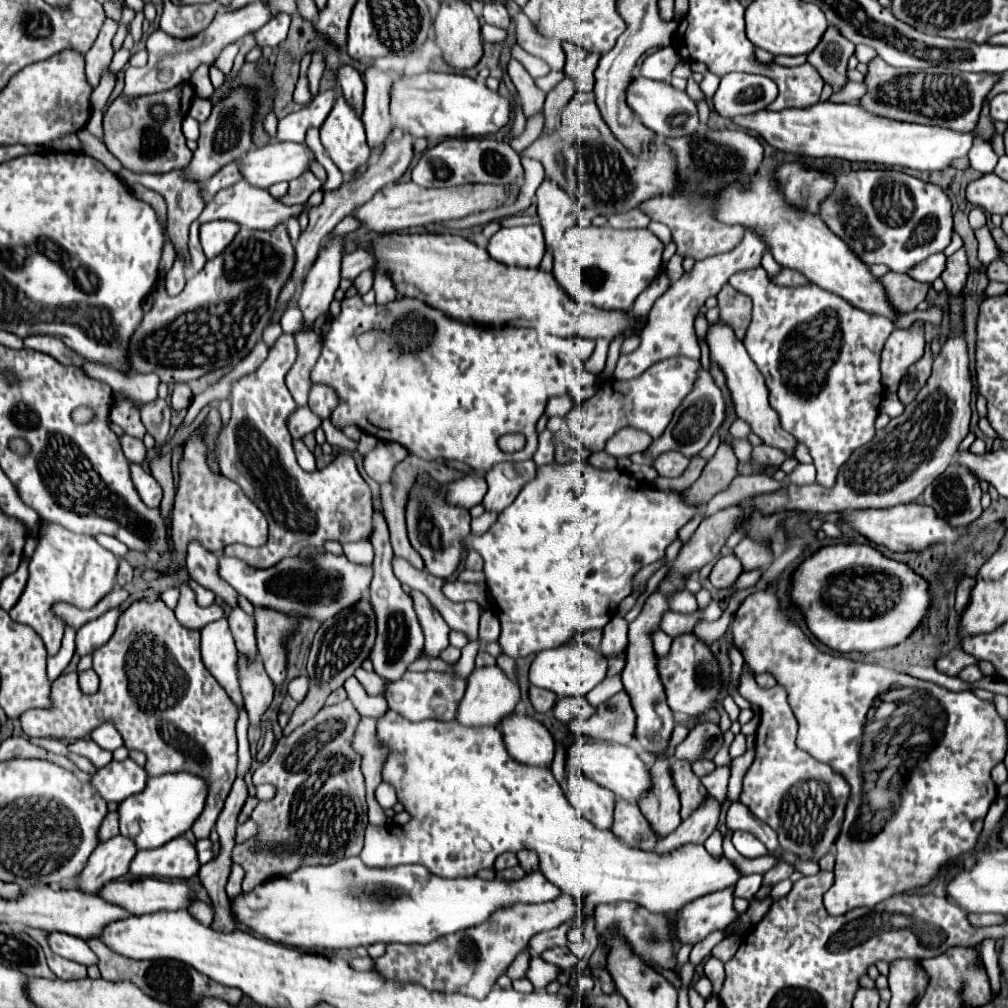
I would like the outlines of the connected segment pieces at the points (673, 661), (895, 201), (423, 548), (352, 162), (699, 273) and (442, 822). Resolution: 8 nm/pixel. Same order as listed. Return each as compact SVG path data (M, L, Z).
M684 633L672 639L672 647L666 657L658 657L656 669L660 675L660 681L666 691L668 707L674 713L686 715L686 717L698 717L706 711L718 711L722 713L722 697L724 697L724 683L720 675L720 665L716 655L712 653L710 645L706 645L700 637L694 633Z
M894 169L836 173L832 193L820 203L820 219L862 263L884 263L896 273L908 273L916 263L944 251L952 237L952 203L942 187Z
M412 487L406 507L406 523L410 543L424 559L424 569L436 577L450 577L462 561L464 539L470 533L470 513L466 509L444 503L432 489Z
M338 97L324 125L320 127L320 139L334 161L334 165L344 173L352 175L360 167L368 165L370 147L366 143L366 133L360 117L352 113L344 97Z
M746 233L744 241L736 249L732 249L732 253L722 253L716 257L696 261L692 271L684 273L678 281L674 281L670 285L670 289L662 297L656 299L656 303L648 311L646 323L640 331L640 347L630 354L620 355L613 378L624 381L634 379L664 357L684 355L684 357L692 357L692 359L700 361L700 345L698 345L698 339L694 341L694 319L696 319L700 307L704 305L704 301L708 297L718 295L722 285L728 283L728 279L734 273L738 273L742 269L758 267L764 251L766 251L766 245L754 233Z
M388 709L378 719L376 739L388 749L388 757L382 765L382 781L396 789L398 801L410 813L410 821L390 827L369 824L360 853L366 865L396 867L418 863L440 877L474 877L482 869L494 869L494 859L506 851L516 853L520 849L532 849L540 857L544 877L578 901L592 905L634 901L652 913L676 913L688 901L704 893L726 889L740 879L736 867L726 857L710 857L702 845L684 845L676 849L676 853L660 857L654 851L630 849L618 841L614 833L596 829L568 803L548 767L522 765L508 755L496 727L466 727L458 721L436 719L412 723Z

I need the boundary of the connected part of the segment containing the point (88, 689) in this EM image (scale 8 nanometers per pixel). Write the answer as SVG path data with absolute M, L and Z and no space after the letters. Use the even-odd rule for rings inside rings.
M92 669L80 671L78 675L80 675L80 687L84 693L94 693L98 689L98 675Z

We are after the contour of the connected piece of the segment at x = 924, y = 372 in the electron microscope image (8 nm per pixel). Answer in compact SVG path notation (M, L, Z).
M930 343L924 345L924 355L912 365L908 367L908 373L902 377L900 381L900 389L898 389L898 397L902 399L904 405L908 405L916 393L926 385L930 373L932 373L932 351L930 351Z

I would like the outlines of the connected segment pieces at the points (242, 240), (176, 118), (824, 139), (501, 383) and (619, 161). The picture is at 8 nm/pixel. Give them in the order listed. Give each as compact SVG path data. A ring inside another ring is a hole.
M276 225L270 231L240 229L224 253L190 277L186 289L176 297L166 293L164 275L160 275L152 291L154 307L130 337L130 369L156 373L164 383L182 383L226 365L234 367L260 341L292 265L294 247L286 225Z
M186 81L164 93L142 95L142 97L116 97L108 111L104 113L104 143L108 151L130 171L134 173L168 173L172 169L188 167L192 151L186 147L182 135L182 119L188 113L194 99L194 87ZM164 103L170 113L166 123L156 123L150 119L150 105Z
M984 101L978 127L972 133L952 133L952 129L904 123L888 117L878 117L868 113L856 103L816 103L804 109L782 109L770 111L762 109L750 115L738 115L732 119L736 125L756 131L768 145L784 153L796 153L806 157L836 157L848 161L874 161L884 165L900 165L918 171L940 171L950 165L956 157L964 157L974 135L982 135L986 141L994 135L990 125L989 103Z
M358 295L344 299L342 301L342 313L332 321L332 327L328 331L328 335L322 341L322 355L318 359L318 363L312 369L312 381L316 383L326 383L332 385L340 397L340 405L338 409L332 413L332 423L340 429L344 425L356 425L362 431L384 439L384 441L398 441L402 443L412 455L426 459L426 461L434 461L438 457L444 459L456 459L462 461L466 465L470 465L472 469L480 469L480 471L488 471L494 465L498 465L500 461L526 461L532 459L536 445L538 445L538 435L536 435L536 421L542 417L544 407L548 403L548 397L558 397L566 393L566 383L562 377L562 367L556 361L554 355L550 355L548 351L544 351L536 339L536 331L534 329L524 329L524 327L486 327L486 325L466 325L464 321L452 319L444 313L440 313L438 309L432 309L430 305L424 305L422 301L416 299L408 299L408 297L398 297L396 301L388 303L388 305L366 305ZM506 433L522 433L526 437L526 445L522 451L516 453L504 453L498 447L498 439Z
M576 91L574 97L560 109L560 125L552 133L542 133L522 151L522 155L540 161L550 181L564 181L564 189L582 205L584 211L604 217L626 213L662 193L672 195L678 191L680 183L674 151L664 143L650 143L642 149L642 153L634 155L604 123L592 91Z

